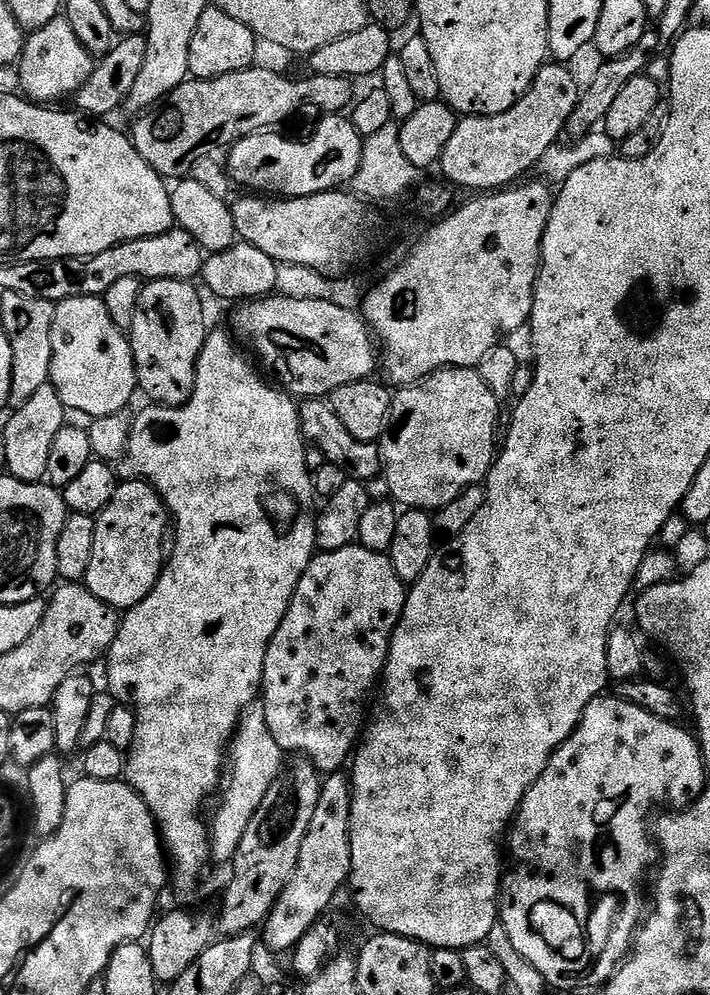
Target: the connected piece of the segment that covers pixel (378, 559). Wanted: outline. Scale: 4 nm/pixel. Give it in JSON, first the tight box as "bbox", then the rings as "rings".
{"bbox":[262,543,407,774],"rings":[[[355,543],[348,544],[342,550],[320,552],[312,557],[306,574],[302,574],[302,578],[298,582],[298,590],[294,590],[294,598],[286,610],[286,618],[282,618],[282,622],[266,650],[266,662],[264,663],[262,707],[266,718],[266,726],[270,726],[270,734],[274,734],[274,742],[278,742],[278,746],[285,754],[299,754],[306,757],[321,774],[339,772],[349,763],[362,735],[362,729],[366,724],[364,703],[367,702],[372,687],[374,687],[374,692],[378,681],[381,679],[384,663],[388,660],[388,647],[392,641],[392,632],[396,629],[396,624],[400,620],[407,597],[406,586],[402,582],[402,578],[398,578],[398,570],[394,570],[391,555],[371,552],[361,548],[359,543]]]}

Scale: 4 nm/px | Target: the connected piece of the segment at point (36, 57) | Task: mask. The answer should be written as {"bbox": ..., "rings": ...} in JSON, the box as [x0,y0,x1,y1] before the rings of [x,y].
{"bbox":[18,14,94,106],"rings":[[[61,14],[55,16],[50,22],[46,22],[46,26],[42,26],[38,31],[31,33],[25,39],[24,49],[18,61],[20,74],[19,91],[27,99],[41,106],[52,106],[57,103],[55,100],[64,100],[67,96],[68,99],[75,97],[78,89],[90,78],[93,67],[94,57],[84,49],[82,42],[78,42],[78,38],[74,35],[74,30],[71,28],[67,16]]]}

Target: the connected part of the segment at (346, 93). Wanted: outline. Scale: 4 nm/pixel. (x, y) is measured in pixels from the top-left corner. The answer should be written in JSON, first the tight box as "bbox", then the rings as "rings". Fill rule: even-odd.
{"bbox":[130,66,354,178],"rings":[[[259,66],[222,74],[213,80],[189,78],[168,95],[166,102],[135,117],[130,139],[138,154],[142,154],[157,174],[165,178],[184,178],[200,158],[214,150],[211,148],[227,149],[255,132],[275,129],[280,126],[276,124],[299,112],[320,112],[321,117],[343,113],[354,100],[352,84],[347,76],[330,78],[305,74],[301,80],[295,80],[272,68]]]}

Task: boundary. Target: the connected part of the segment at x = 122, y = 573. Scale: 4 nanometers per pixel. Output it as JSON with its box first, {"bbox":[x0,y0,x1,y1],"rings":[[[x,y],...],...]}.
{"bbox":[83,478,170,610],"rings":[[[143,478],[117,483],[114,498],[96,517],[94,555],[83,583],[98,599],[117,610],[138,606],[154,590],[166,563],[164,531],[170,528],[170,513],[156,489]]]}

